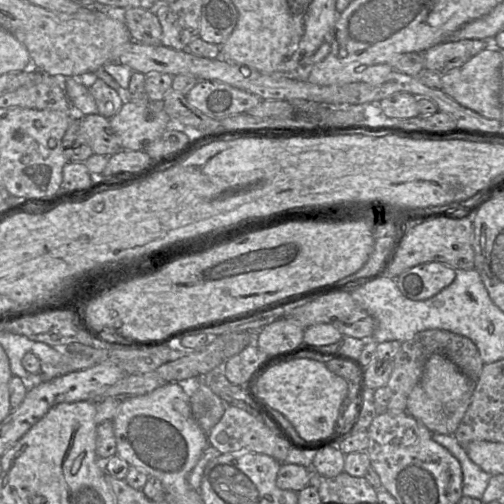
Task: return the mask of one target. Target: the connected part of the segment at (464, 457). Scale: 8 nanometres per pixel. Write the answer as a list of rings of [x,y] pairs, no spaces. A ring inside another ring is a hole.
[[[433,433],[433,440],[449,450],[459,461],[463,475],[462,494],[481,499],[490,481],[491,474],[482,470],[468,456],[454,435]]]

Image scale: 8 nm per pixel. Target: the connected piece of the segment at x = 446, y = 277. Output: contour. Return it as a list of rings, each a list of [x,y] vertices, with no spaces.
[[[430,262],[406,270],[395,281],[407,298],[424,301],[450,286],[455,278],[456,270],[452,267],[439,262]]]

